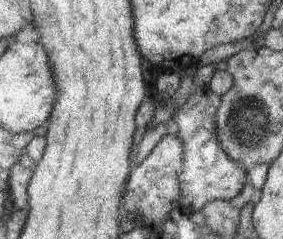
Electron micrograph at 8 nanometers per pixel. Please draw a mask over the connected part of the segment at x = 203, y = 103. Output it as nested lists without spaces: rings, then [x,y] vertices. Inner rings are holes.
[[[208,86],[194,91],[173,118],[185,152],[185,171],[180,175],[183,189],[180,210],[189,216],[202,211],[212,201],[234,200],[249,180],[247,170],[223,149],[219,141],[216,115],[221,102],[221,96]]]

